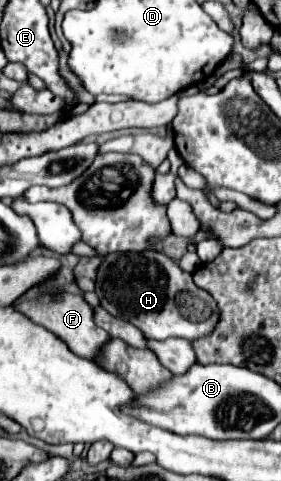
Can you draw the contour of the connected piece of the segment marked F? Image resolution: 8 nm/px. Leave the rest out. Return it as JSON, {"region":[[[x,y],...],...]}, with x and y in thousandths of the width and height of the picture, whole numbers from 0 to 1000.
{"region":[[[224,611],[224,615],[203,615],[203,620],[146,615],[117,628],[75,628],[60,636],[60,644],[82,649],[125,674],[139,674],[139,678],[167,682],[174,690],[189,690],[196,699],[210,699],[253,723],[253,732],[267,732],[267,736],[281,736],[288,744],[310,744],[310,748],[345,748],[352,736],[359,736],[359,723],[395,707],[388,694],[338,674],[338,661],[331,661],[338,649],[295,624],[295,615],[267,615],[267,611]]]}

